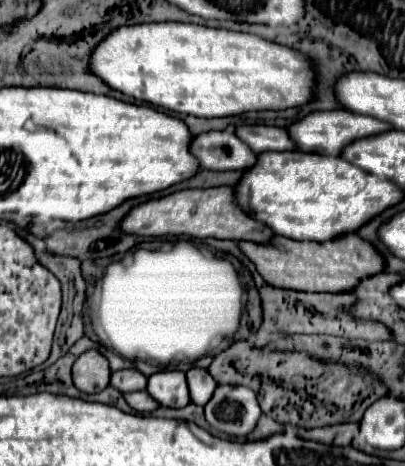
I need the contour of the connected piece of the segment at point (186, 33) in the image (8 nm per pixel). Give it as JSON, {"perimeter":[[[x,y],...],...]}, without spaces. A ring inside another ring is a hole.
{"perimeter":[[[138,23],[116,27],[92,49],[88,69],[122,95],[196,117],[232,117],[246,111],[298,107],[312,99],[314,81],[312,65],[306,63],[302,55],[294,55],[294,49],[278,47],[278,43],[270,43],[258,35],[192,23]]]}

